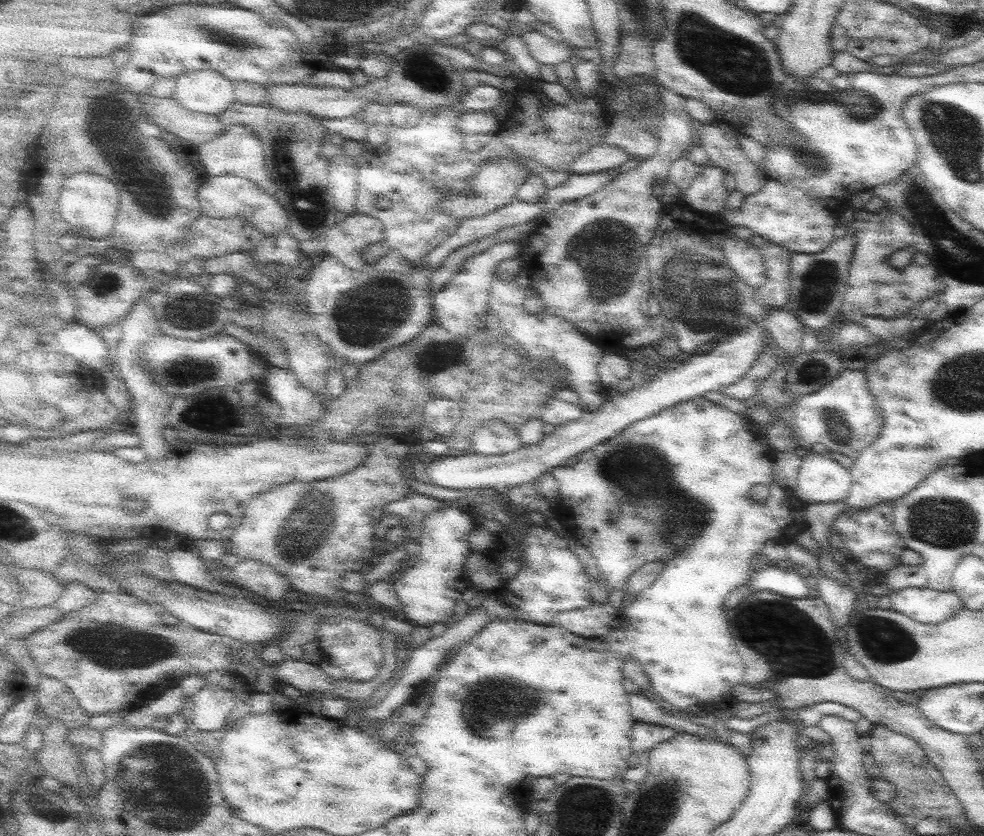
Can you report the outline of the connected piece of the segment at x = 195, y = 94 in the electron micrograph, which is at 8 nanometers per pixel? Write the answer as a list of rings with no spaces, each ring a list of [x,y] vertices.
[[[203,69],[196,72],[182,72],[176,80],[176,92],[171,97],[182,108],[201,114],[223,114],[235,101],[235,83],[220,72]]]

